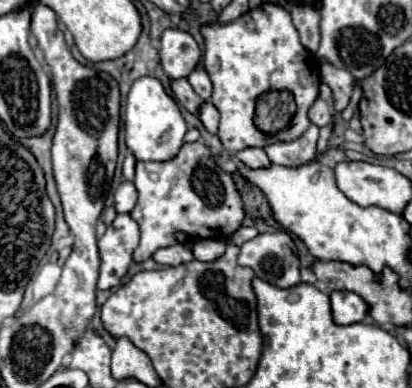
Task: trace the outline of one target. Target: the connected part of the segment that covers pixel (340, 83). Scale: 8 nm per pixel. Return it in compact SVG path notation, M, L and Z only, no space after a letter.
M321 62L319 70L321 70L321 82L329 84L329 88L333 90L335 112L343 112L349 106L351 96L353 96L353 88L355 88L353 76L345 70L331 66L329 62Z

